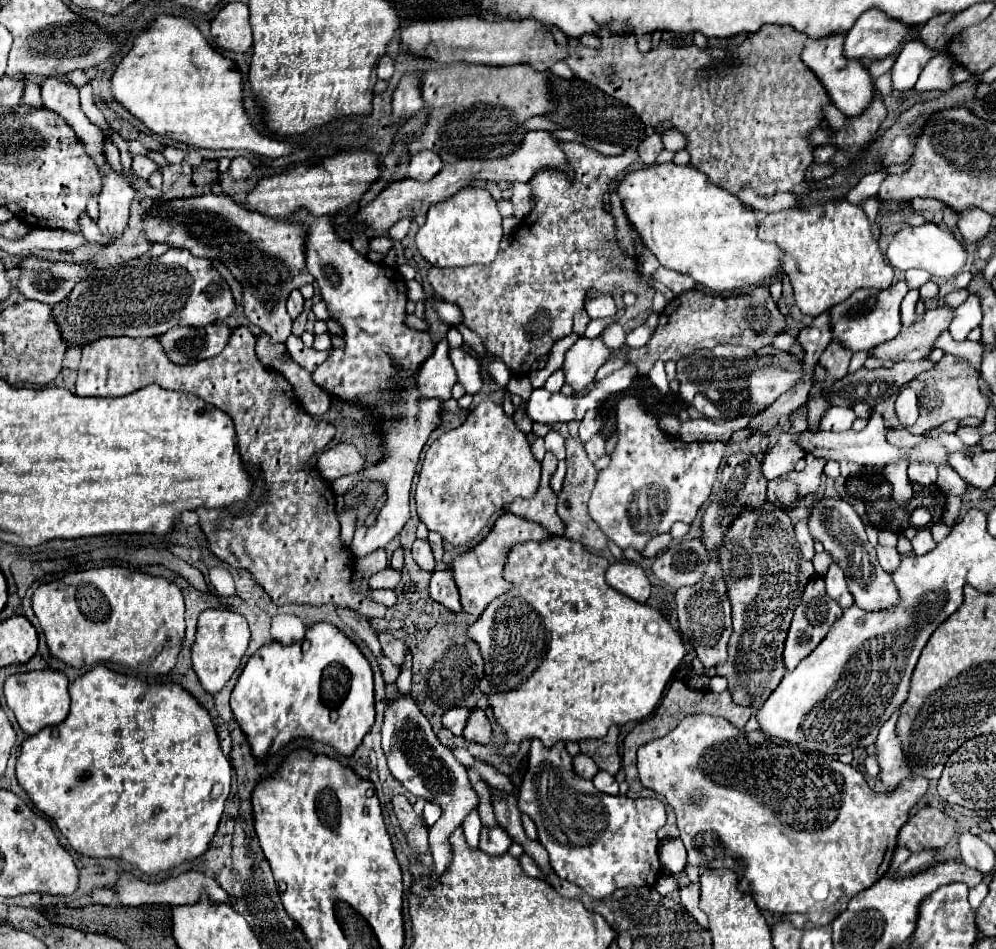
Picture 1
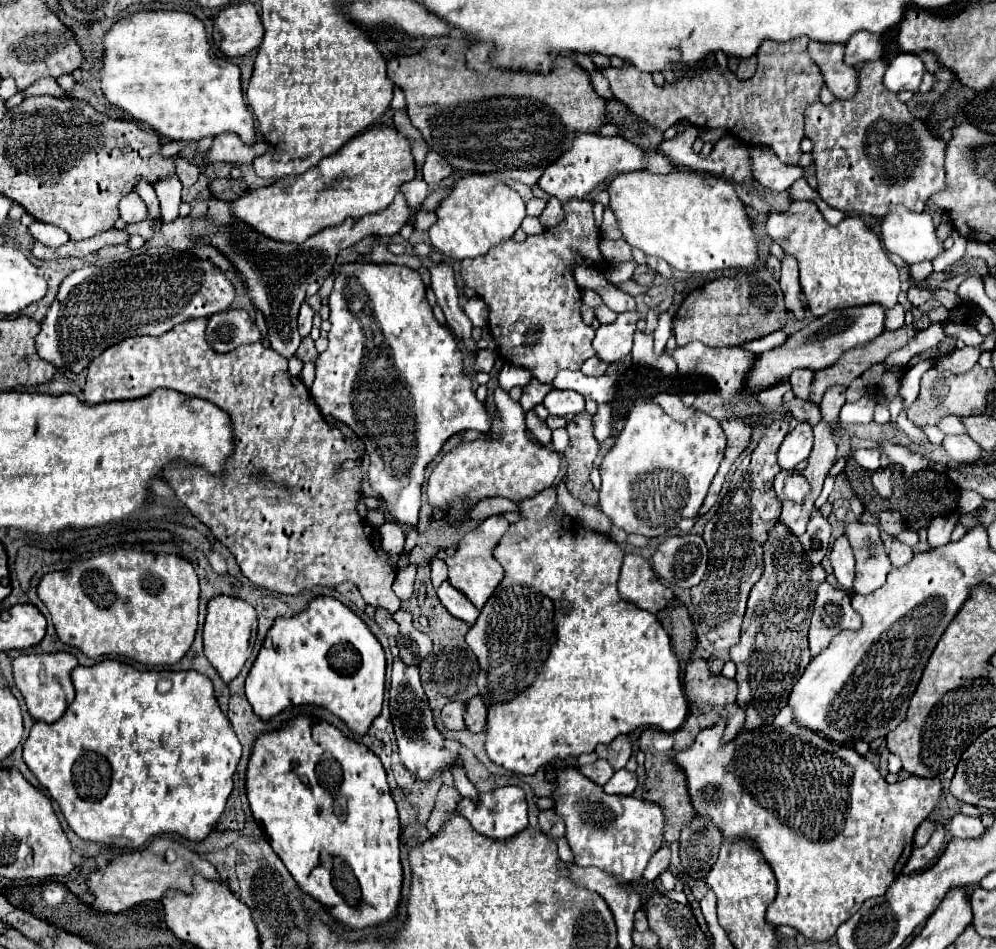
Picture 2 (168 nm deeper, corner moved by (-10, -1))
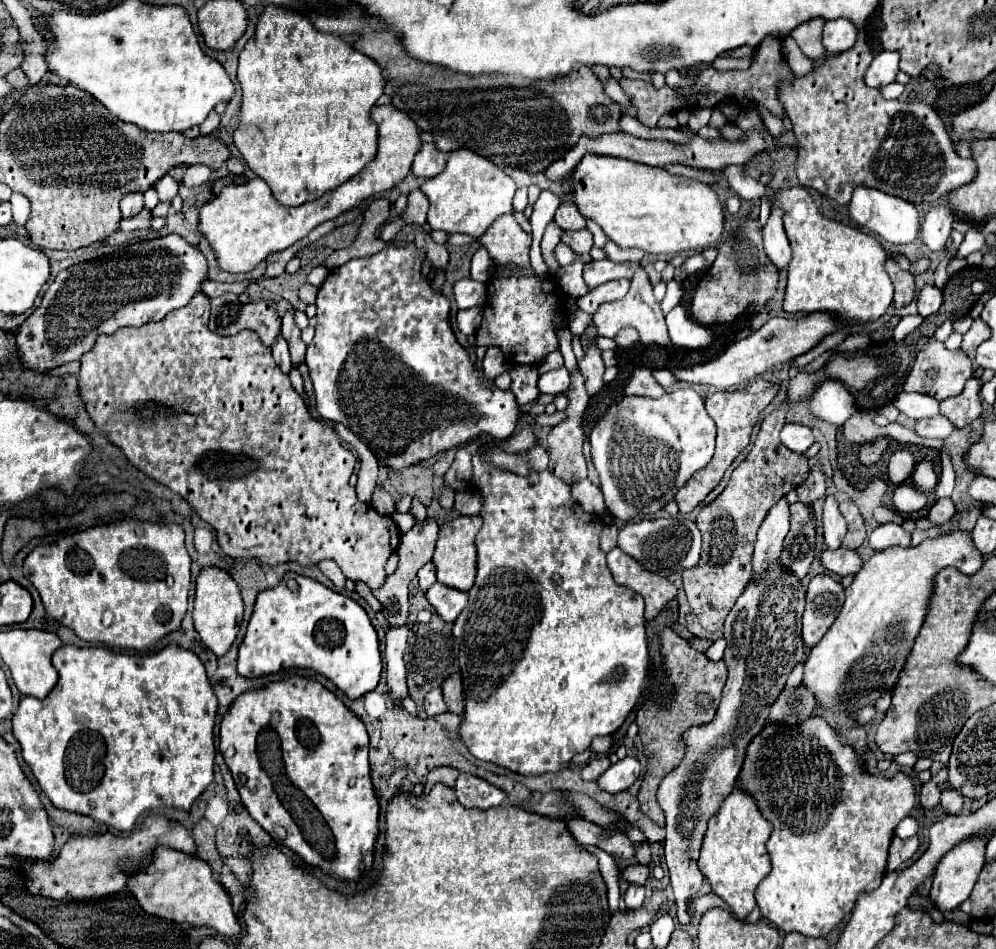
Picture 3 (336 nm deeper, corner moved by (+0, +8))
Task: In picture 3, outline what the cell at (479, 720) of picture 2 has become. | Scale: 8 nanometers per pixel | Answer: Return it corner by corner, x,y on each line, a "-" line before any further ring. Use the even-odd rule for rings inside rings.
453,673
449,679
445,679
441,691
443,691
443,699
445,699
445,703
447,703
447,709
449,709
451,713
461,715
461,713
465,711
465,707
463,707
461,675
459,675
459,673

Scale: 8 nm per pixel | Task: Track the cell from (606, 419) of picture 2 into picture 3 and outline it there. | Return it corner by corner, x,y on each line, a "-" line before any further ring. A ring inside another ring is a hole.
587,343
585,355
577,363
579,363
579,369
585,377
587,393
589,393
589,397
593,397
603,387
605,365
603,365
603,359
601,359
601,349
595,343

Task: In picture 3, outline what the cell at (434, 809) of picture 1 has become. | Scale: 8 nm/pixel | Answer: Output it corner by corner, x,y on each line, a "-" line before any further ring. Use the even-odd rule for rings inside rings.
459,773
457,783
455,783
455,793
457,793
459,803
469,809
497,807
507,797
501,789
497,789
495,785
487,783
485,779
479,779
471,773

